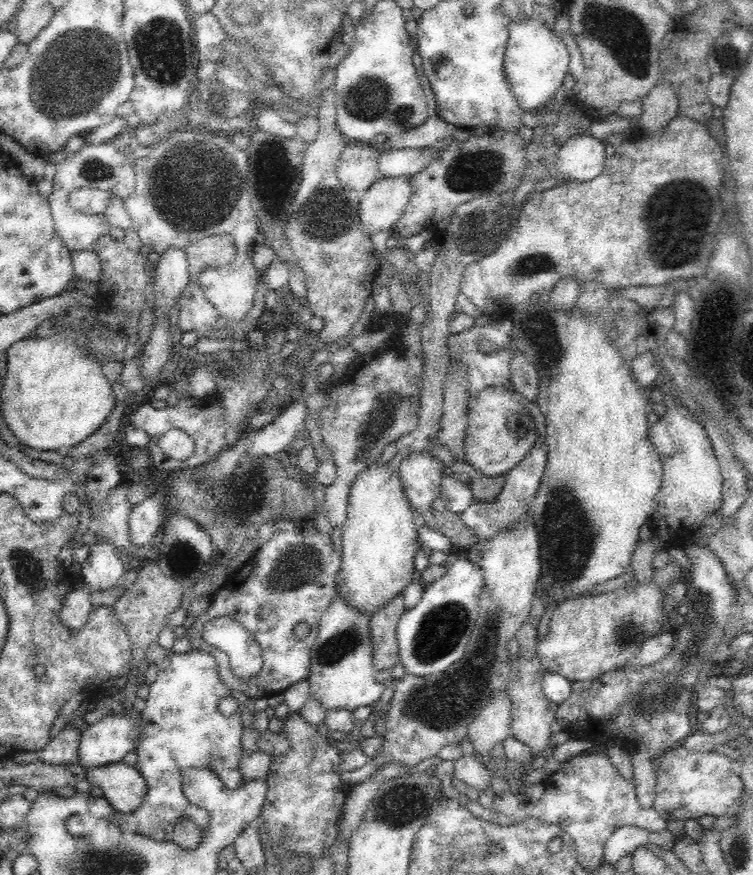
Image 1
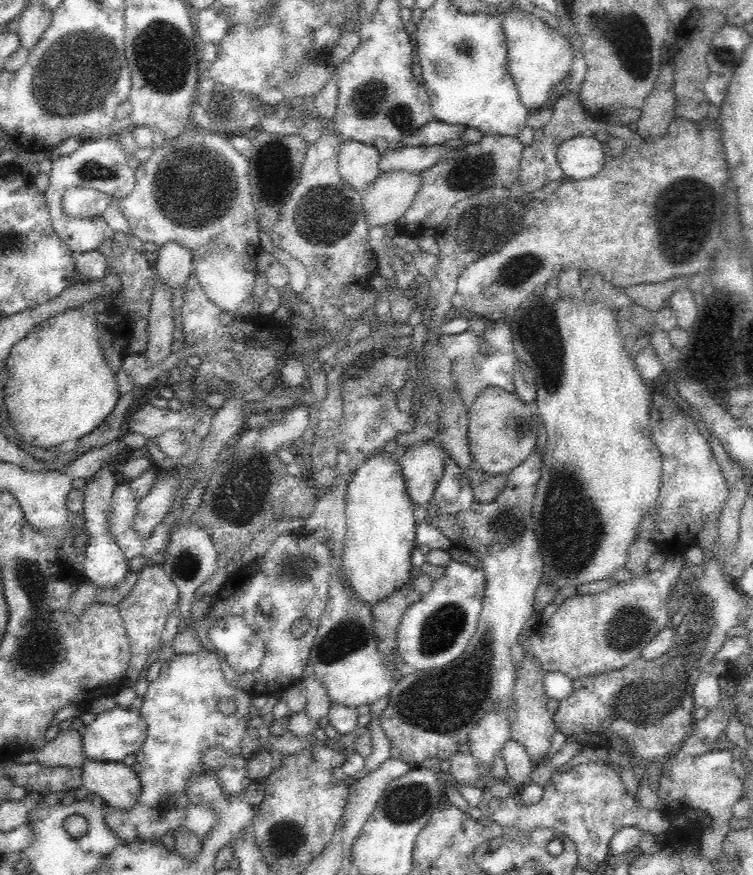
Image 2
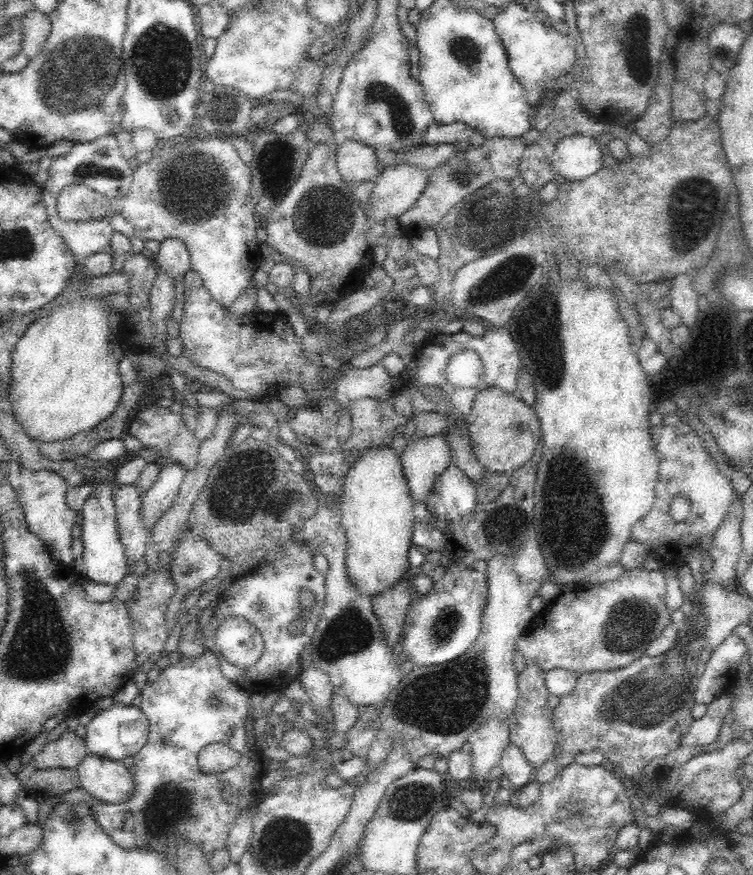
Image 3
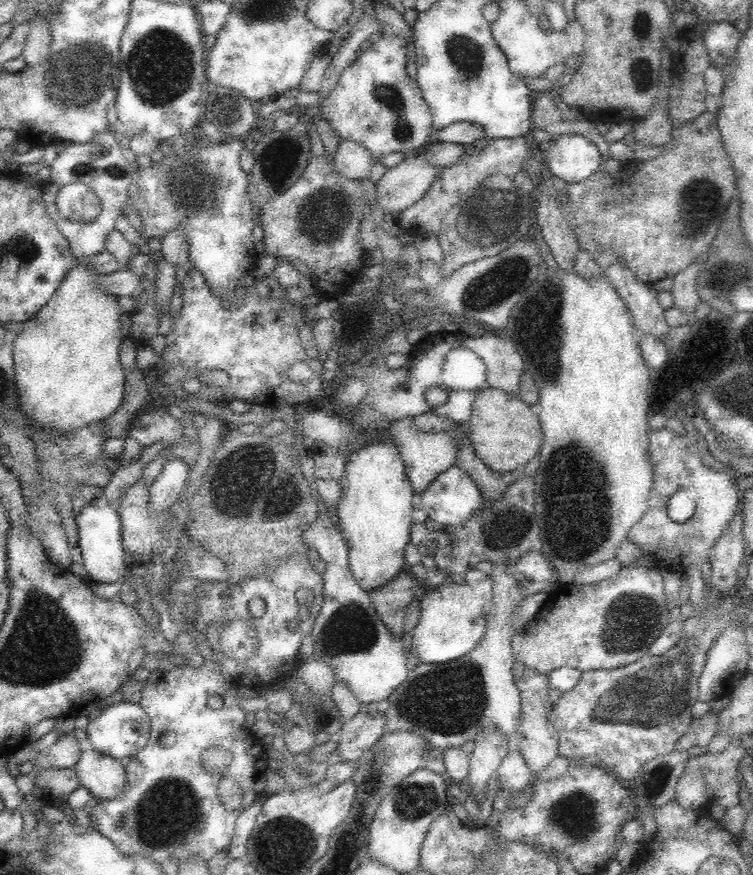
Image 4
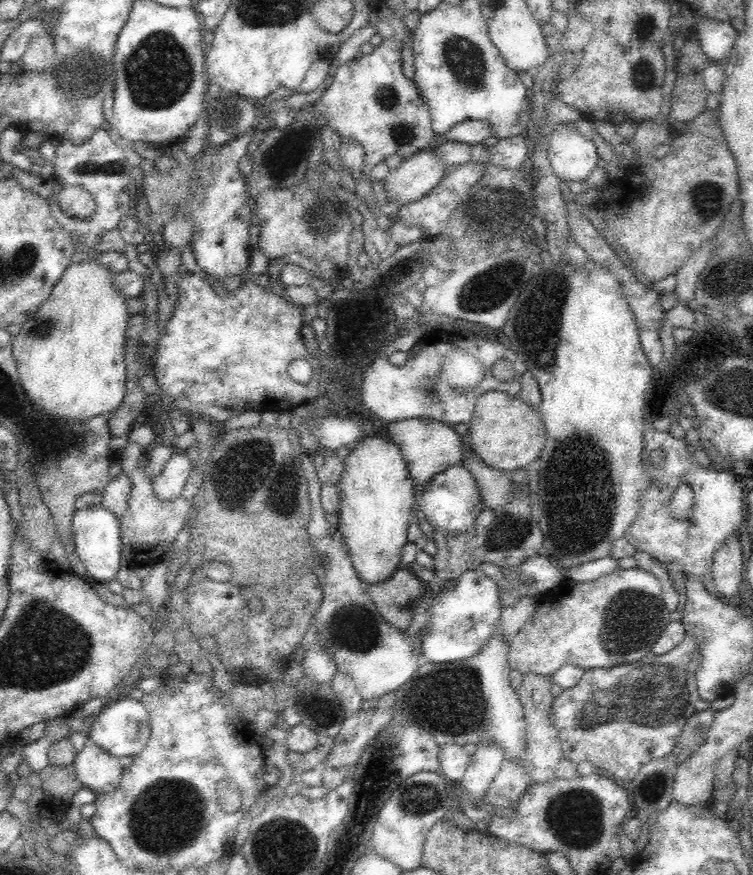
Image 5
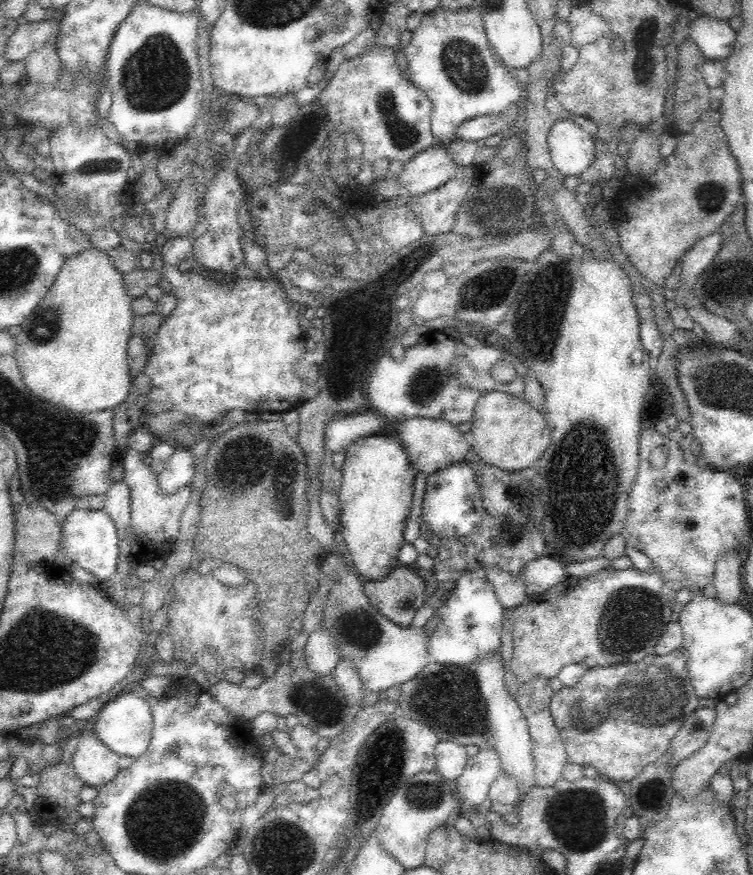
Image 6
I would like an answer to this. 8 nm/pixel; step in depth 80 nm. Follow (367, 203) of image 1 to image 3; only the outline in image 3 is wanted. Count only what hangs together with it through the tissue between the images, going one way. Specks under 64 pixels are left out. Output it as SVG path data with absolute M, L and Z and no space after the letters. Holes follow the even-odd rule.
M412 164L386 166L374 180L366 214L372 223L398 218L419 200L424 191L429 170Z

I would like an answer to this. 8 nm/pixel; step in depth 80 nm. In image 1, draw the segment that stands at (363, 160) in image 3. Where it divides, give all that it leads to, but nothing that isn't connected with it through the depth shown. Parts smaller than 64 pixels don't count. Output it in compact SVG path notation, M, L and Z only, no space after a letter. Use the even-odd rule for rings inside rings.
M349 142L345 145L336 164L337 178L345 190L364 194L383 178L378 169L380 150L375 143Z

